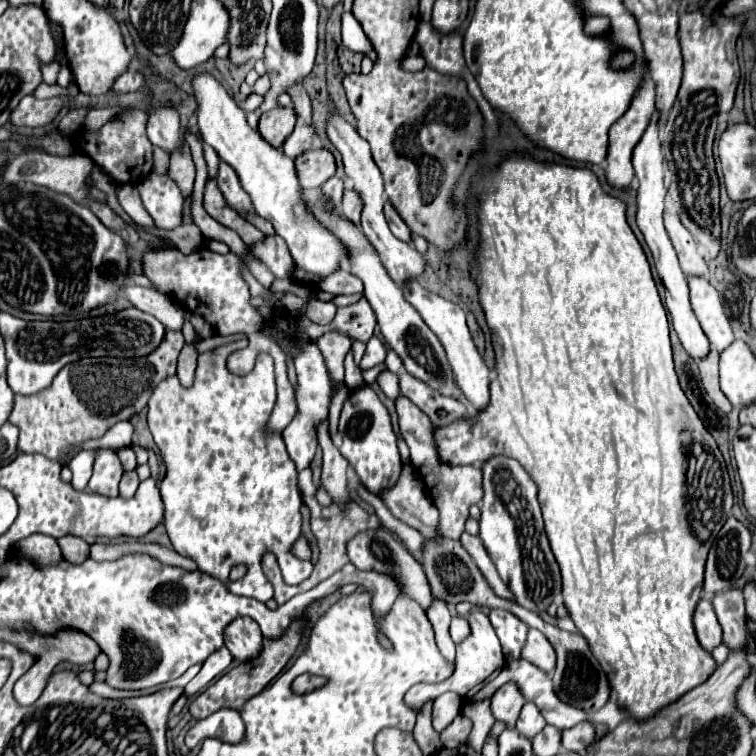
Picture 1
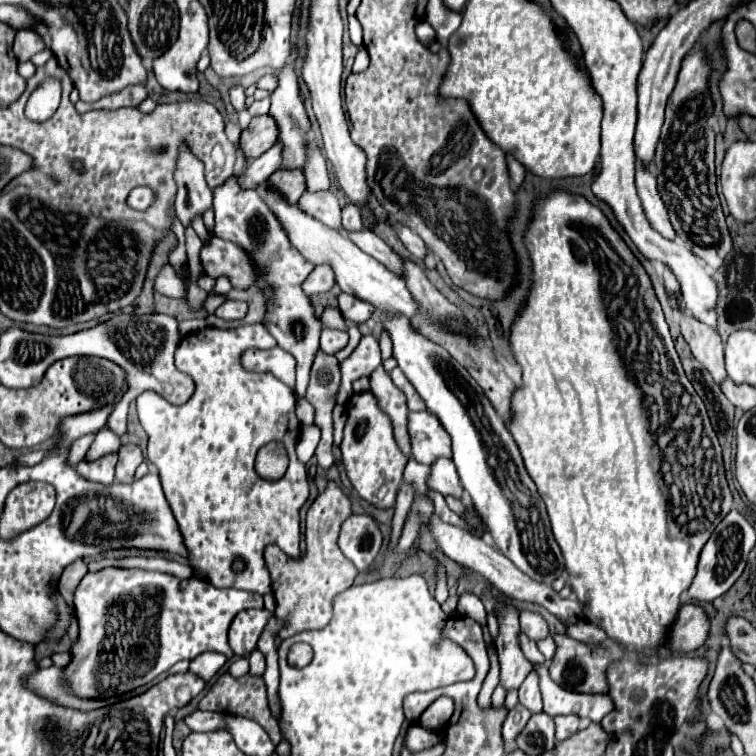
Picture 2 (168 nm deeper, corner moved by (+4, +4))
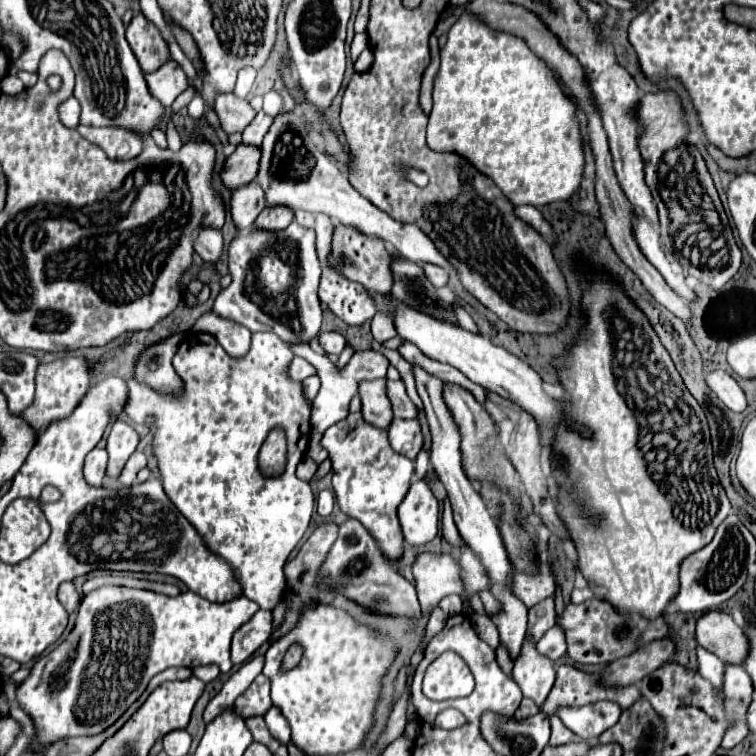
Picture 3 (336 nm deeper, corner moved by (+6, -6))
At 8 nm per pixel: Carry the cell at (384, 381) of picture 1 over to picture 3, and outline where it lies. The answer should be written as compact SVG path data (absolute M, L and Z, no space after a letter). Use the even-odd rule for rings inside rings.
M376 314L376 316L372 318L372 336L374 336L374 340L380 342L380 344L384 344L388 338L394 338L394 336L396 336L396 330L394 330L390 318L384 316L384 320L382 320L382 316Z

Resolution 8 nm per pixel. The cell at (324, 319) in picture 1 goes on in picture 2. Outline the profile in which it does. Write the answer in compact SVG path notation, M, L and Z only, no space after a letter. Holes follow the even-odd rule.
M326 308L320 320L328 328L340 328L342 326L342 316L340 316L340 312L336 308Z

